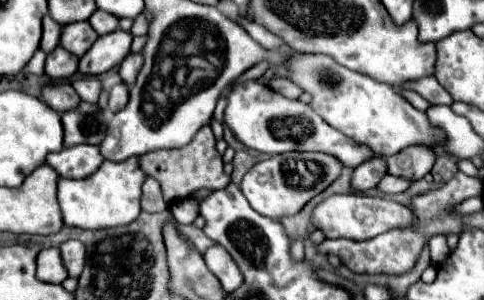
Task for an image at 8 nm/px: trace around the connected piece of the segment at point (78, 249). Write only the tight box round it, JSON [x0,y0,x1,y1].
[59,241,85,277]

